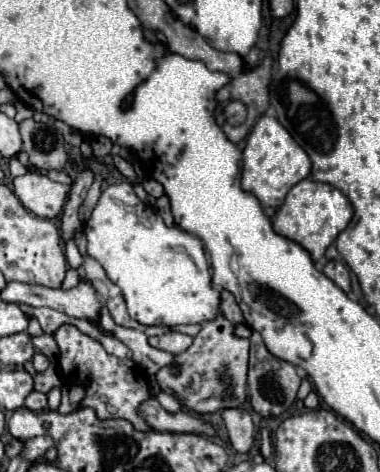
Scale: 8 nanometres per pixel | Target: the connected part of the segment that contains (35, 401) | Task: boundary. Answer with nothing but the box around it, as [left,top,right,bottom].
[25,392,47,412]

